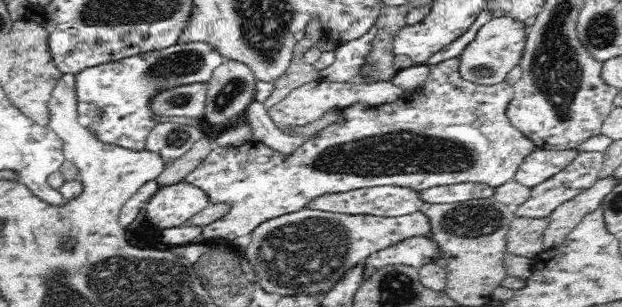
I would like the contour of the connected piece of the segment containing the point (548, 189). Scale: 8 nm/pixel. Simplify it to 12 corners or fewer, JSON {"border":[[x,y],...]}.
{"border":[[580,151],[514,206],[544,218],[599,178],[604,151]]}

